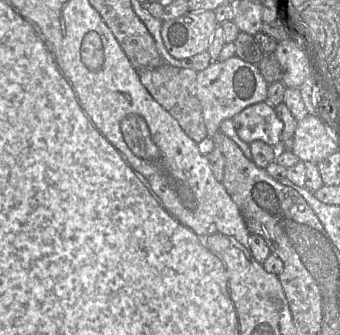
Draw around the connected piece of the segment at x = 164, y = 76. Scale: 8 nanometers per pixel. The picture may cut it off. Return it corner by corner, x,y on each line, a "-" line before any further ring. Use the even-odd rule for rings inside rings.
164,63
154,69
138,72
141,83
153,99
178,122
188,137
195,143
200,143
208,137
202,107
196,95
197,71

